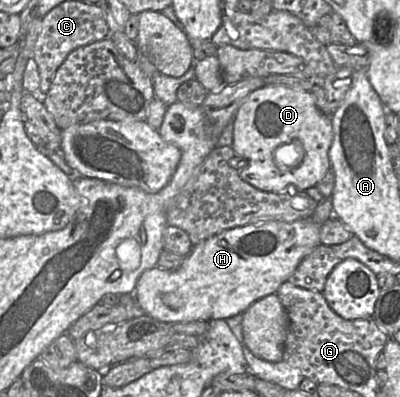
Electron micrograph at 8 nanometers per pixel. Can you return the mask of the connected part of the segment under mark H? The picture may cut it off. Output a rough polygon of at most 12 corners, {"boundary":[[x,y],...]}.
{"boundary":[[312,218],[225,230],[134,299],[165,323],[243,314],[321,243]]}

